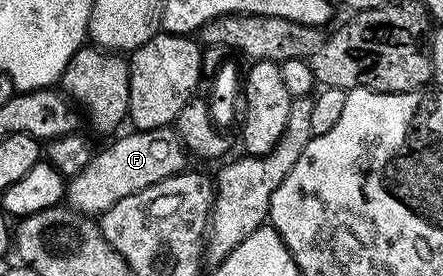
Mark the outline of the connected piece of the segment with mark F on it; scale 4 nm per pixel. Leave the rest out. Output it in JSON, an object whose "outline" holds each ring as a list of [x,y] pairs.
{"outline":[[[174,126],[152,131],[132,130],[130,134],[120,134],[115,137],[120,137],[120,139],[112,138],[110,140],[112,143],[104,151],[96,150],[92,154],[89,165],[85,165],[85,169],[81,173],[66,180],[65,203],[72,211],[98,217],[113,205],[117,205],[117,201],[121,201],[133,193],[141,193],[155,183],[180,174],[188,166],[189,152],[183,146],[183,142],[179,140]]]}

